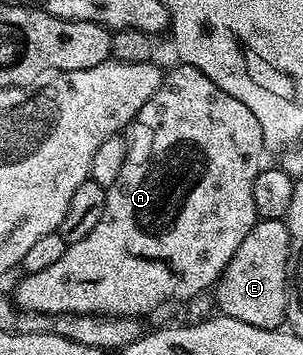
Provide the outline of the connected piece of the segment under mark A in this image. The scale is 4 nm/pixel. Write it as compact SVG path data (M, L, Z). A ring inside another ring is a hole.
M178 65L175 71L167 70L162 76L162 88L149 101L142 106L140 113L136 113L134 122L128 128L128 146L126 148L126 160L124 169L120 169L120 177L110 187L106 188L106 204L104 205L104 217L96 224L96 229L84 237L84 241L76 241L67 246L64 257L54 262L49 269L40 269L40 273L31 275L23 274L18 283L18 295L16 303L28 313L39 315L112 315L115 317L131 317L130 315L146 315L149 311L157 309L161 303L169 299L190 299L201 291L206 291L215 286L222 277L222 271L232 261L232 253L240 249L240 241L248 237L255 223L258 222L256 204L252 202L252 184L256 177L267 166L266 160L268 148L264 141L264 133L260 129L260 121L248 105L236 101L224 89L220 89L211 79L204 77L200 69Z

